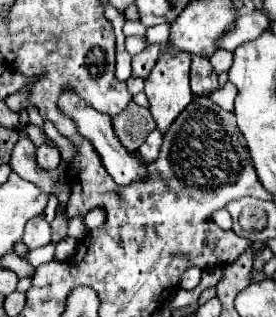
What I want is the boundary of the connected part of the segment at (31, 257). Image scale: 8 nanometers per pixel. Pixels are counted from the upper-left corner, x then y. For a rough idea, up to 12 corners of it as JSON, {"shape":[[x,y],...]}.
{"shape":[[54,244],[24,254],[28,264],[38,266],[52,260]]}

